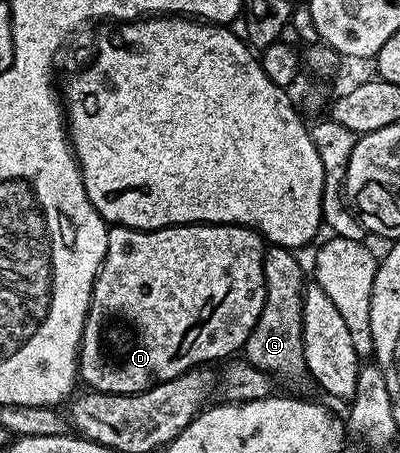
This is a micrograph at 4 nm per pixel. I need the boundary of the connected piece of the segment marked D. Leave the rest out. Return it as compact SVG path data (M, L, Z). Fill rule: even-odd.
M185 223L179 227L165 227L155 231L137 231L131 227L111 226L108 230L108 249L94 282L88 317L84 321L82 344L78 350L78 373L81 382L86 382L85 386L89 390L102 391L105 395L135 395L147 391L157 383L172 381L177 375L182 375L199 365L213 364L213 359L226 361L235 353L241 352L264 309L264 257L267 250L267 244L253 227L237 227L235 223Z

